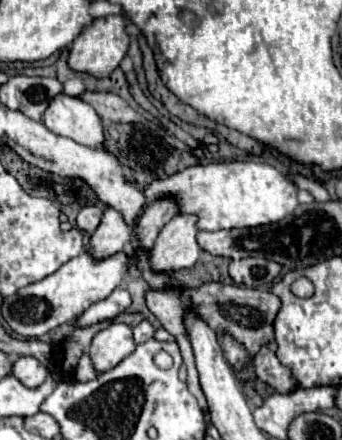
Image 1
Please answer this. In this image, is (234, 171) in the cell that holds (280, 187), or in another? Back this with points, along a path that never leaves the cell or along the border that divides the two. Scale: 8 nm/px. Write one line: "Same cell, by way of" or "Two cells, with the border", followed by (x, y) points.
Same cell, by way of (263, 191)

